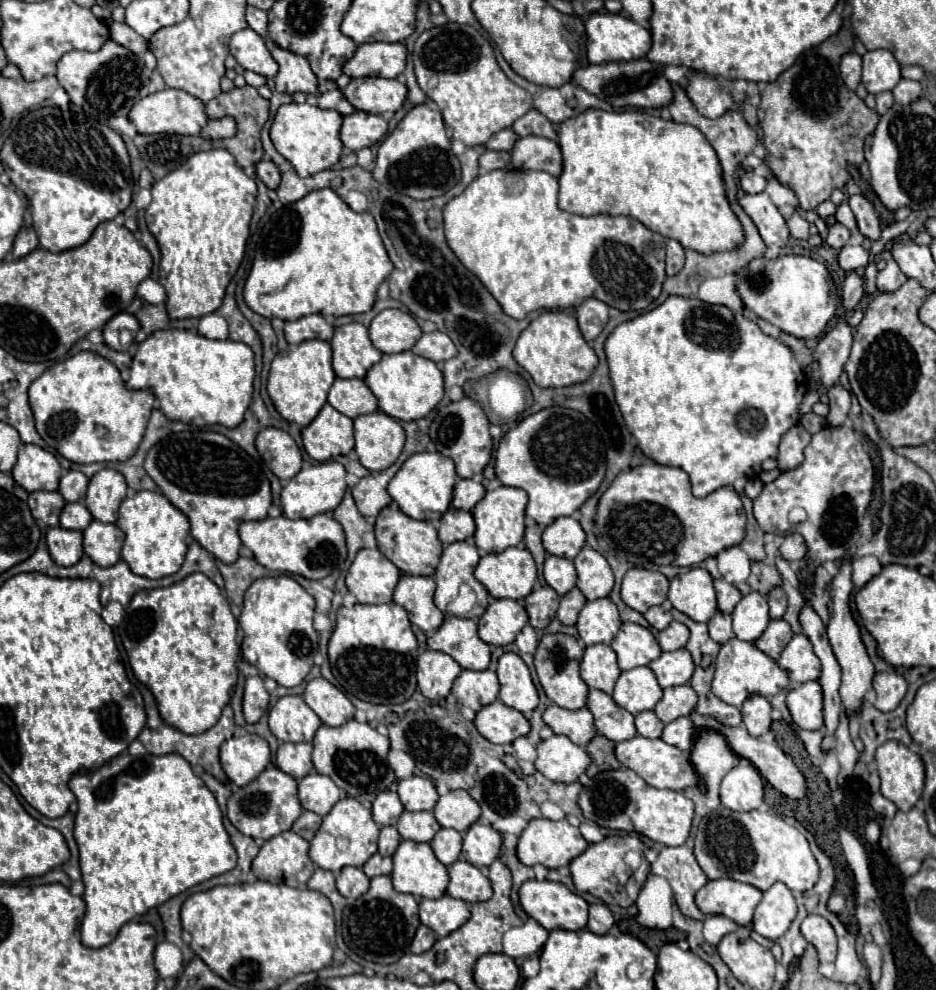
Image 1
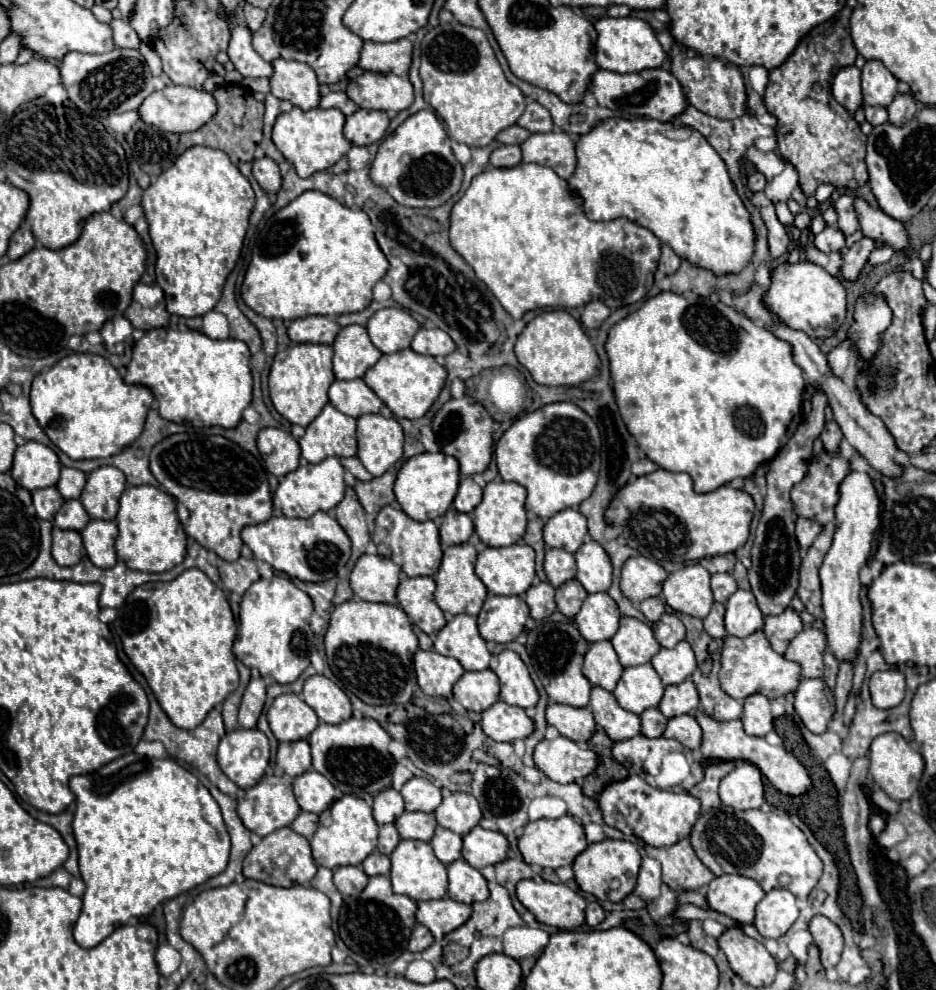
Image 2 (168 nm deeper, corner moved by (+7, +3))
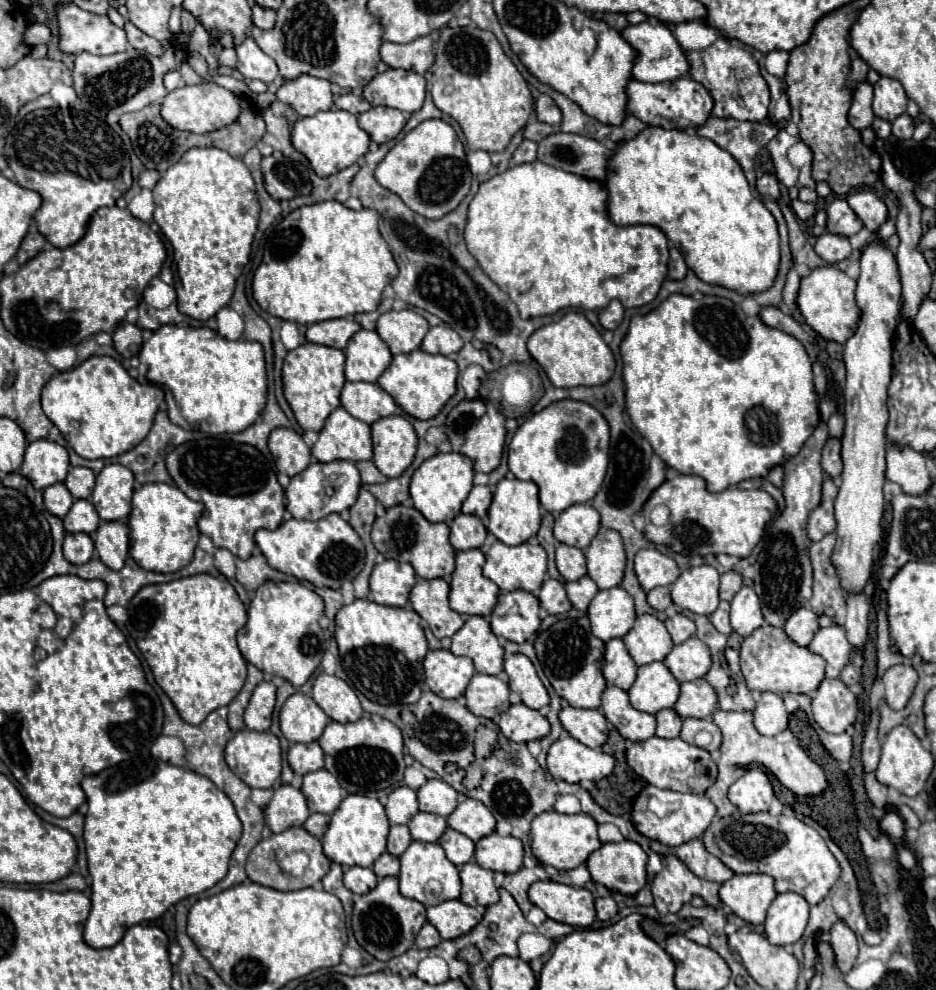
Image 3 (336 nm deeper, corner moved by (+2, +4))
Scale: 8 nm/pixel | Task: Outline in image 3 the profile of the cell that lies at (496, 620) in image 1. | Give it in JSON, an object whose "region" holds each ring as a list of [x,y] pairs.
{"region":[[[523,589],[501,593],[495,611],[491,613],[491,629],[497,637],[513,643],[525,643],[541,625],[539,599]]]}

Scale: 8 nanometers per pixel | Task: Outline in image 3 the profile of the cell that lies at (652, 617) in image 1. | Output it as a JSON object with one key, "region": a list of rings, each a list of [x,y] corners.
{"region":[[[657,587],[657,589],[651,589],[651,591],[647,593],[647,601],[649,601],[649,605],[651,605],[653,609],[657,609],[657,611],[665,611],[669,605],[673,605],[669,587]]]}

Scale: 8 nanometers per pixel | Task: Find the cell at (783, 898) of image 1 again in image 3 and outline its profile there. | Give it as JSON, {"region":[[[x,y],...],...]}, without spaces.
{"region":[[[781,893],[771,903],[765,935],[773,945],[793,945],[801,939],[809,919],[809,903],[797,893]]]}

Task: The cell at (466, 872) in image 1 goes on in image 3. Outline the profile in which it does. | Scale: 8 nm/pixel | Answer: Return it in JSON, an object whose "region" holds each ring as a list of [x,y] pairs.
{"region":[[[475,861],[465,863],[461,869],[461,901],[471,907],[489,907],[499,901],[499,891],[493,883],[493,871],[479,867]]]}

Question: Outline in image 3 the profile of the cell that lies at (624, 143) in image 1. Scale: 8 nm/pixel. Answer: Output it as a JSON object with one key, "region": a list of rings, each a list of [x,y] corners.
{"region":[[[647,127],[645,131],[641,131],[635,139],[631,141],[623,141],[617,145],[615,155],[609,159],[609,177],[607,177],[607,189],[609,189],[609,217],[615,225],[655,225],[659,227],[669,241],[685,255],[685,263],[691,271],[697,273],[697,277],[701,277],[701,281],[711,283],[711,285],[721,285],[727,289],[733,289],[741,295],[747,293],[761,293],[765,289],[769,289],[777,277],[777,269],[779,269],[779,261],[781,261],[781,249],[779,249],[779,233],[777,233],[777,221],[771,215],[771,211],[761,203],[761,199],[757,199],[743,175],[743,169],[739,167],[739,163],[721,147],[717,147],[713,141],[703,139],[699,135],[691,135],[687,131],[675,131],[675,129],[663,129],[663,127]]]}

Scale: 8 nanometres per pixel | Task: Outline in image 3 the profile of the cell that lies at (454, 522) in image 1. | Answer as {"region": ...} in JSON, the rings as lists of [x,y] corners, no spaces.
{"region":[[[461,513],[451,523],[451,545],[457,551],[481,549],[485,537],[487,537],[487,527],[475,515]]]}

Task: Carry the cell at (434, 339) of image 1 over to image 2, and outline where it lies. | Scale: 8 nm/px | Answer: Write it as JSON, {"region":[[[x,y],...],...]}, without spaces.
{"region":[[[420,328],[410,346],[418,354],[426,356],[448,356],[454,352],[454,340],[440,328]]]}

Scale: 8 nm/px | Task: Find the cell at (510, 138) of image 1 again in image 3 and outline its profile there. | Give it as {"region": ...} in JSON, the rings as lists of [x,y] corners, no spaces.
{"region":[[[531,121],[527,127],[525,127],[525,137],[531,139],[531,141],[543,141],[547,135],[551,135],[555,131],[553,125],[547,125],[547,123],[541,123],[541,121]]]}

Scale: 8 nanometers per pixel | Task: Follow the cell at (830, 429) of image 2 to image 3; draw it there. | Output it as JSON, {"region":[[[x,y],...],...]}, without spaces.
{"region":[[[829,439],[825,449],[823,449],[823,459],[821,459],[821,467],[823,467],[823,473],[829,475],[829,477],[837,477],[841,475],[841,441],[839,439]]]}

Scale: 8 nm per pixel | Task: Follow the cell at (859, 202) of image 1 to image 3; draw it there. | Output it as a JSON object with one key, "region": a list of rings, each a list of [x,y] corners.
{"region":[[[837,199],[837,201],[829,203],[825,211],[827,211],[827,227],[825,227],[827,233],[851,237],[851,235],[859,233],[863,227],[861,219],[853,213],[853,209],[847,205],[847,201]]]}

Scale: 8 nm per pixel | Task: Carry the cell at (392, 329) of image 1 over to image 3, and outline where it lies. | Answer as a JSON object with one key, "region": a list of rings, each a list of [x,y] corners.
{"region":[[[411,309],[387,311],[377,321],[377,333],[393,355],[419,349],[427,331],[429,323]]]}

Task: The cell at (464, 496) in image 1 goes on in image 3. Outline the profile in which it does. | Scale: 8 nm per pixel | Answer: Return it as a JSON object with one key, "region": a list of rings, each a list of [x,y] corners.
{"region":[[[475,485],[469,493],[469,497],[465,499],[463,503],[463,513],[469,513],[469,515],[475,515],[479,519],[485,519],[487,517],[487,509],[491,505],[491,489],[485,487],[485,485]]]}

